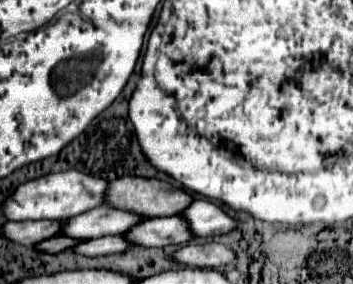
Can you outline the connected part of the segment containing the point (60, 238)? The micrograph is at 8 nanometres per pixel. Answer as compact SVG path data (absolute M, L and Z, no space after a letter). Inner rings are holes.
M57 235L49 241L41 241L41 245L37 245L37 249L45 251L45 253L61 253L65 249L73 249L79 243L83 243L83 239L73 239L73 237L65 237L65 235Z

